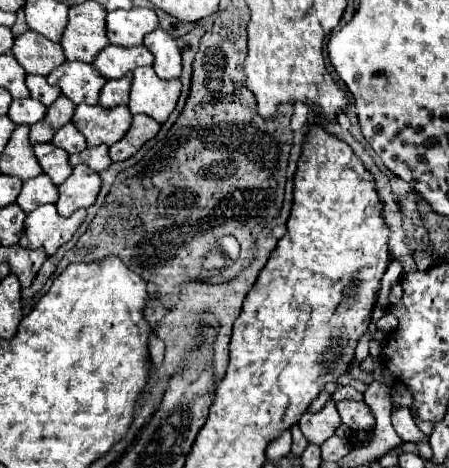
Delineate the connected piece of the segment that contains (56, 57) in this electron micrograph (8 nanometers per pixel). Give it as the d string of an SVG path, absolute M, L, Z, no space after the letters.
M27 31L17 37L11 51L19 65L25 69L25 73L49 75L57 65L65 61L61 45L49 41L35 31Z

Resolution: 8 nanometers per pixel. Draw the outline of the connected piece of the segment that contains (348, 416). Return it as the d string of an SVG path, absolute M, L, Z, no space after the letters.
M339 401L337 411L341 415L341 421L353 431L357 429L367 431L375 425L375 415L365 401Z

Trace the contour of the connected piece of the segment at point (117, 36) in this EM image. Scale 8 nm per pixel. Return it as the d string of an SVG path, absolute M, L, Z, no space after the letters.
M133 7L129 11L107 13L107 39L111 45L135 47L143 37L157 27L157 15L147 7Z

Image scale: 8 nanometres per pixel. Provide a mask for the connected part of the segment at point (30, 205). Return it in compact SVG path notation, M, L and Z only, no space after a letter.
M39 175L39 177L29 179L27 183L23 183L23 189L21 189L19 197L17 197L17 205L25 213L31 213L39 205L55 203L57 197L59 197L57 187L51 183L51 179L47 175Z

